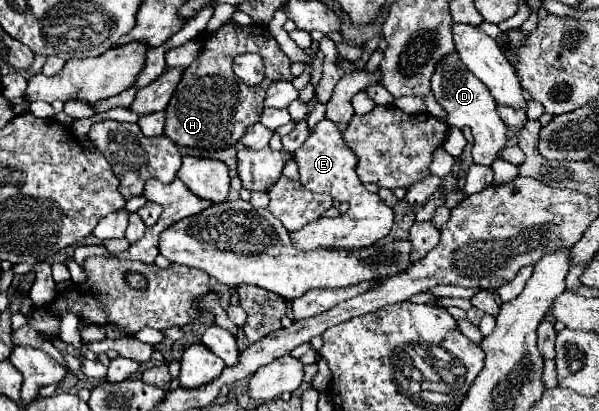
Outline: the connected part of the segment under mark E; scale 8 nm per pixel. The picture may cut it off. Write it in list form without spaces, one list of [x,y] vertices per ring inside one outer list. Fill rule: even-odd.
[[[324,118],[314,132],[308,136],[304,146],[294,152],[296,164],[300,168],[300,182],[312,192],[324,192],[340,202],[348,202],[350,210],[338,218],[322,218],[306,224],[302,230],[292,232],[292,242],[300,250],[318,250],[318,248],[362,248],[374,246],[378,240],[386,238],[392,228],[392,208],[388,208],[378,194],[370,194],[356,174],[356,154],[342,140],[342,132],[334,122]]]

